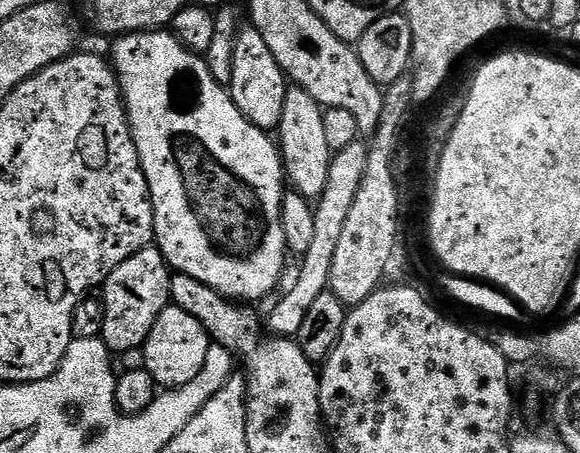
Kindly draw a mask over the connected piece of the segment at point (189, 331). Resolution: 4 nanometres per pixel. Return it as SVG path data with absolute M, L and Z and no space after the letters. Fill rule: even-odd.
M170 305L159 313L155 325L151 325L151 333L144 345L145 371L151 373L158 388L172 389L191 385L195 377L199 377L199 369L207 361L207 349L211 345L209 334L187 313L187 309L179 309L176 305Z

